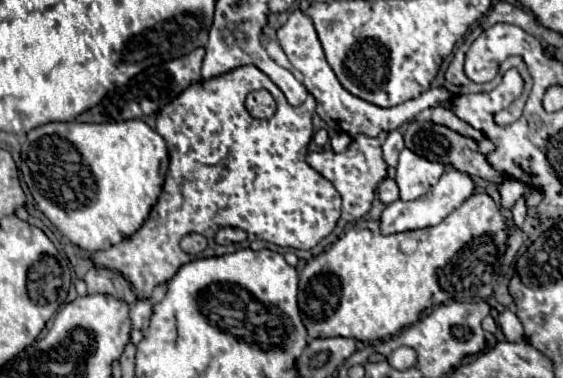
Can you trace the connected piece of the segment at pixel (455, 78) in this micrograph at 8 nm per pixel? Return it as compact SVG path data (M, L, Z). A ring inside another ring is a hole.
M459 47L459 51L455 53L453 61L449 63L447 71L445 71L445 83L443 87L453 95L465 95L465 93L475 93L475 91L481 91L481 89L475 89L475 87L481 87L477 83L473 83L471 79L467 79L465 71L463 71L463 57L465 57L465 47Z

